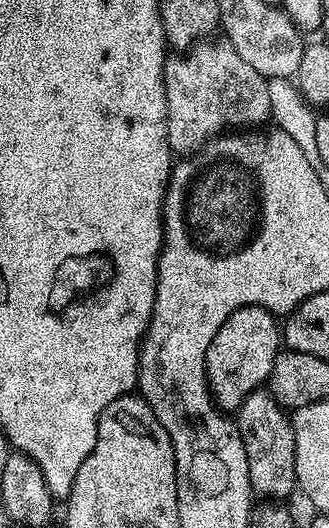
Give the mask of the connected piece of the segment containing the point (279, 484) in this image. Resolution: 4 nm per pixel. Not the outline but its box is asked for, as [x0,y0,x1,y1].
[235,389,297,501]

